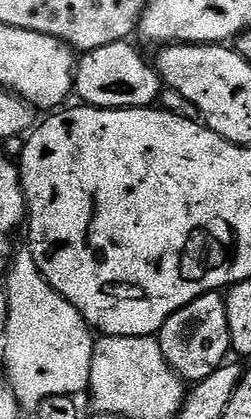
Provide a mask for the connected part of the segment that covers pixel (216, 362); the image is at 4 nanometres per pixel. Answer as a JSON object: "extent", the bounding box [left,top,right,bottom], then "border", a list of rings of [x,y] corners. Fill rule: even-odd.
{"extent":[157,291,232,384],"border":[[[210,291],[189,301],[189,305],[177,309],[177,313],[167,318],[157,338],[161,353],[165,353],[165,361],[180,379],[192,384],[201,382],[226,364],[232,354],[226,298],[218,291]]]}

